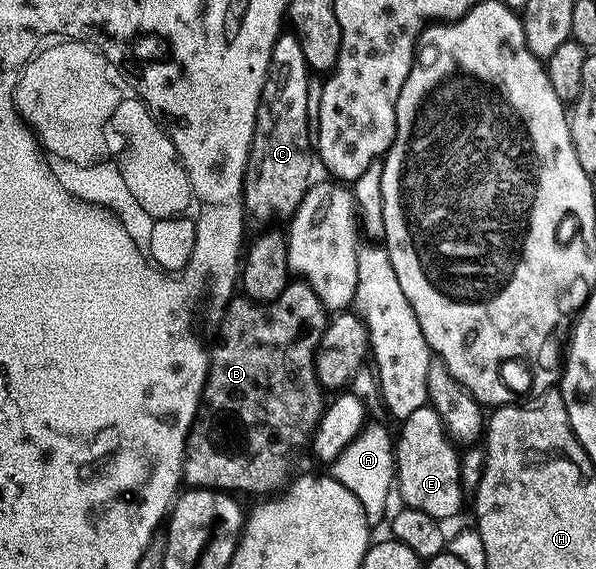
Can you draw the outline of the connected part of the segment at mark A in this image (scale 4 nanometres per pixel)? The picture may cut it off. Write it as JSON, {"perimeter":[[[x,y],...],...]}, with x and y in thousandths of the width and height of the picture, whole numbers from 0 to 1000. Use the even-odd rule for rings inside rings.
{"perimeter":[[[616,745],[602,756],[599,766],[589,770],[569,798],[559,805],[554,831],[564,844],[577,851],[611,891],[612,909],[624,923],[643,909],[651,873],[664,842],[661,814],[661,772],[658,761],[641,747]]]}

